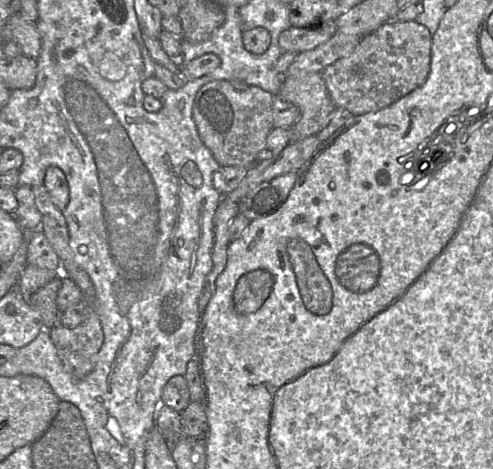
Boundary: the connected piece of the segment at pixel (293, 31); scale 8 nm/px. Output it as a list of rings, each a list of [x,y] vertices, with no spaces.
[[[334,20],[310,28],[291,26],[280,34],[280,49],[282,52],[295,53],[313,50],[326,43],[336,32],[337,25]]]

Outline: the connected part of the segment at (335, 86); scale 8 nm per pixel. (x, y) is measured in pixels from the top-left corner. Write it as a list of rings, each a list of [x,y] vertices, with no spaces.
[[[392,20],[361,39],[354,52],[322,73],[335,107],[360,116],[384,109],[421,87],[430,72],[432,36],[416,21]]]

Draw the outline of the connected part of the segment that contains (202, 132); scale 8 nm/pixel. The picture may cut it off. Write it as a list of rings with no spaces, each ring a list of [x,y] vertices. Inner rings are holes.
[[[213,80],[197,91],[193,117],[199,136],[220,166],[250,167],[258,162],[272,125],[274,95],[254,85],[238,90],[231,81]]]

